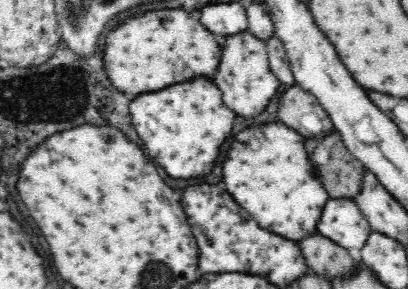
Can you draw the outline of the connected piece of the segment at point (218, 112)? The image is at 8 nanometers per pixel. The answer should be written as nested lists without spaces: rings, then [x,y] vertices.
[[[194,80],[178,86],[170,86],[166,90],[154,94],[142,94],[130,104],[130,118],[140,136],[148,156],[152,162],[162,166],[162,170],[174,180],[188,180],[198,176],[208,176],[220,158],[220,148],[234,128],[234,114],[222,106],[220,90],[210,80]]]

